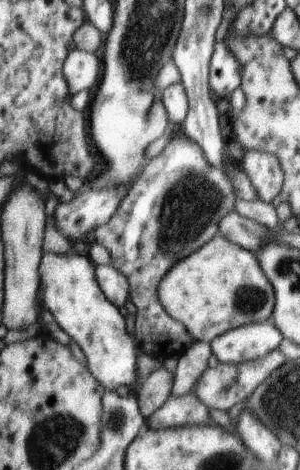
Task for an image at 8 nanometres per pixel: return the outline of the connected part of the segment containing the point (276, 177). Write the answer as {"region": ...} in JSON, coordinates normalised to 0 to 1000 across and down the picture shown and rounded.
{"region":[[[817,321],[797,347],[857,411],[857,423],[903,434],[947,398],[947,362],[920,330],[873,321]]]}

